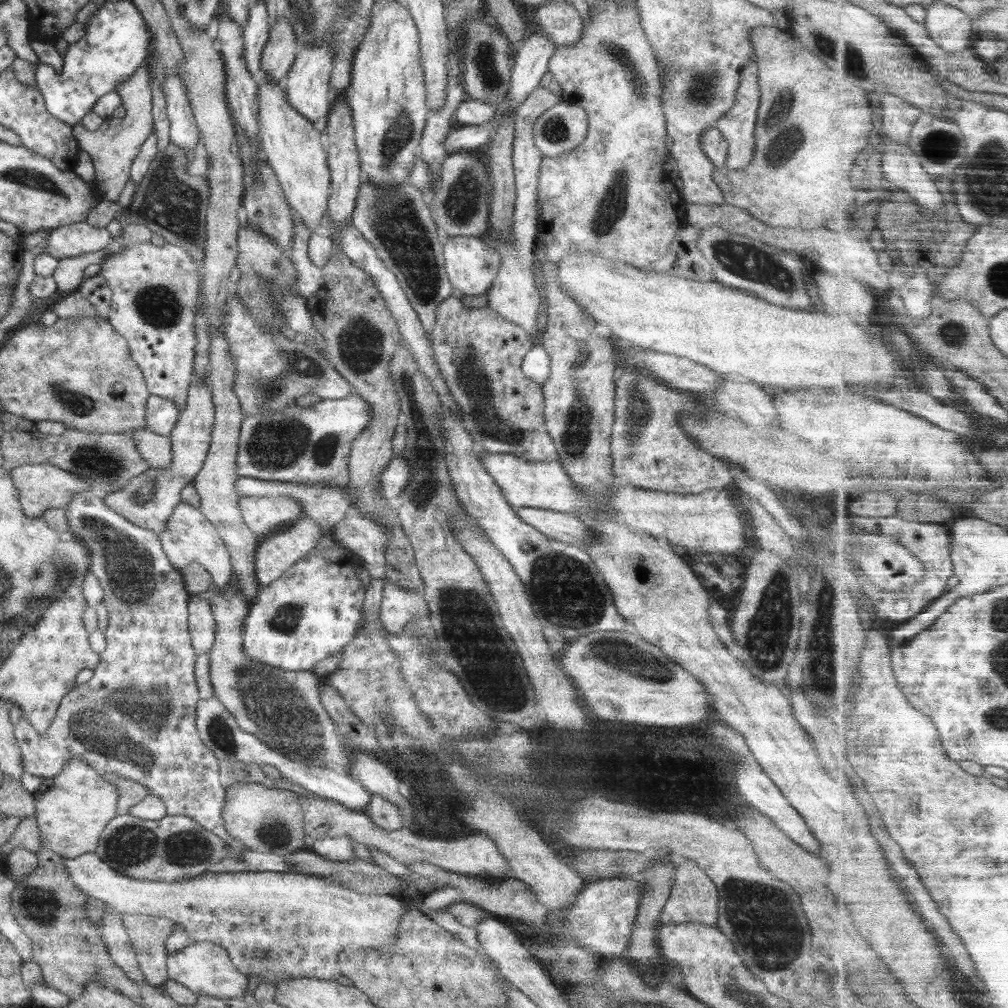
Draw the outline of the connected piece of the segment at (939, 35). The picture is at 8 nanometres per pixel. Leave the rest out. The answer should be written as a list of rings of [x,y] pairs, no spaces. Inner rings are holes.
[[[936,2],[928,14],[928,28],[938,44],[948,52],[962,52],[970,48],[974,22],[956,6]]]

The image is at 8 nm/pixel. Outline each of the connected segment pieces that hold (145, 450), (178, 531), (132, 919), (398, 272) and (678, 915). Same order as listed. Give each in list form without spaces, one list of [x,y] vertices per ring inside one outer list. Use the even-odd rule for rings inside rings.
[[[148,429],[130,432],[137,450],[150,467],[165,469],[172,460],[170,437],[162,436]]]
[[[180,501],[174,507],[171,517],[166,521],[165,530],[160,534],[160,542],[170,564],[177,571],[187,568],[191,562],[201,564],[212,577],[212,581],[220,591],[219,594],[228,596],[228,599],[234,595],[234,591],[230,590],[230,577],[233,573],[231,556],[218,531],[200,509]]]
[[[124,914],[121,917],[145,982],[162,986],[168,979],[166,967],[169,954],[165,949],[165,940],[175,923],[164,916],[148,914]]]
[[[367,178],[362,179],[350,222],[374,247],[383,265],[393,272],[430,341],[437,306],[451,295],[453,286],[445,271],[443,255],[447,236],[436,226],[423,192],[408,181],[397,186],[377,186]]]
[[[681,859],[675,866],[676,878],[671,885],[671,894],[661,912],[661,922],[679,925],[685,922],[702,923],[708,926],[716,926],[719,915],[718,891],[712,879],[698,867],[692,860]]]

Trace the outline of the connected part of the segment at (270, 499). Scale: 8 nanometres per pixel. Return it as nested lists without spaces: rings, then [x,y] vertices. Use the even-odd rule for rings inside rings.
[[[243,496],[238,504],[247,527],[261,538],[305,516],[300,503],[287,496]]]

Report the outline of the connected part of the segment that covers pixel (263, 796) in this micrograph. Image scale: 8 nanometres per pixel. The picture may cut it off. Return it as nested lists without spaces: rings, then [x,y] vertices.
[[[243,777],[225,788],[222,818],[228,834],[242,842],[248,850],[288,856],[305,846],[303,808],[293,791],[270,789],[264,784],[248,782]]]

